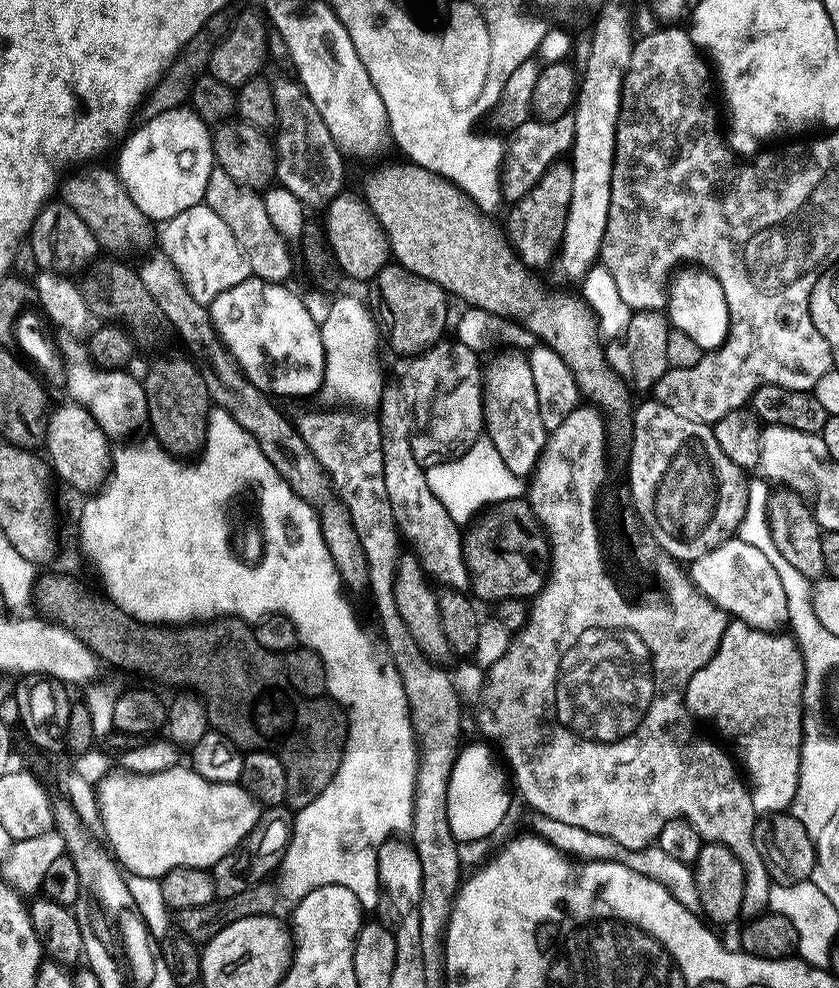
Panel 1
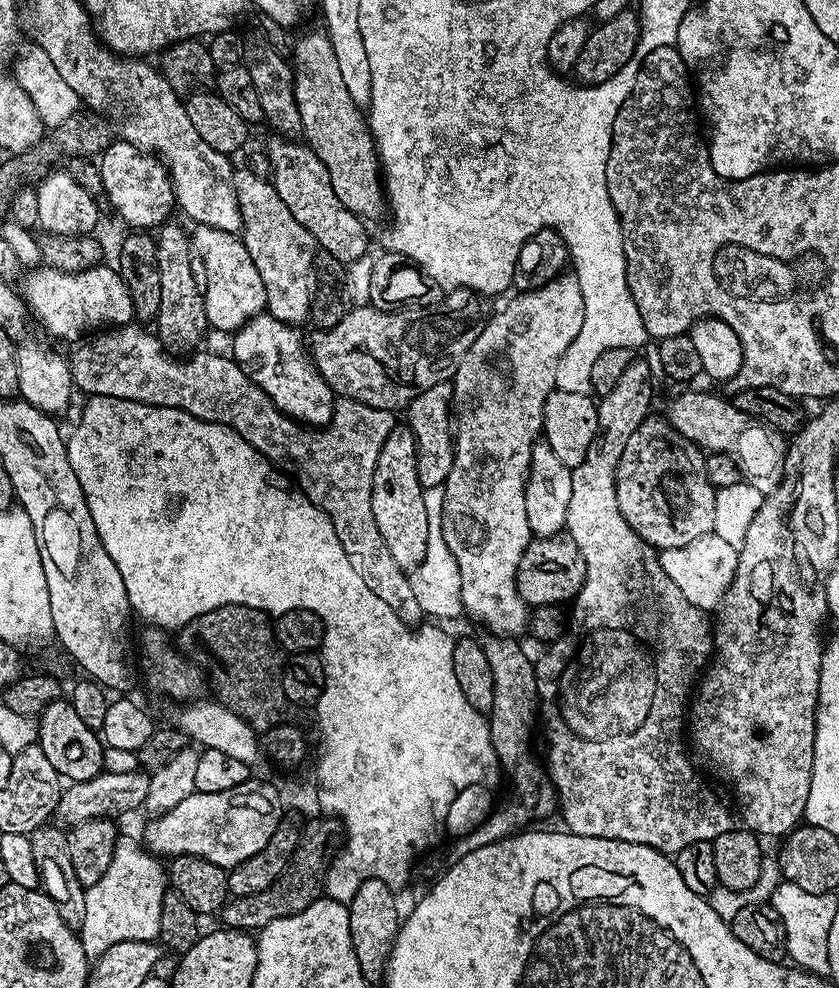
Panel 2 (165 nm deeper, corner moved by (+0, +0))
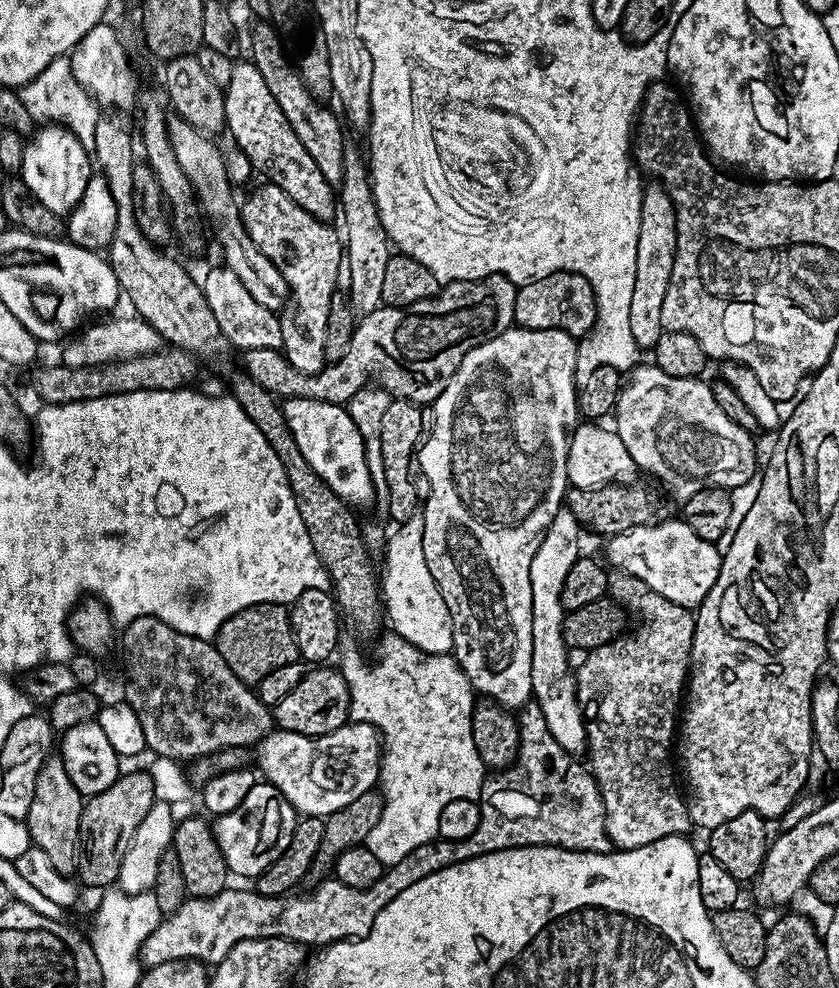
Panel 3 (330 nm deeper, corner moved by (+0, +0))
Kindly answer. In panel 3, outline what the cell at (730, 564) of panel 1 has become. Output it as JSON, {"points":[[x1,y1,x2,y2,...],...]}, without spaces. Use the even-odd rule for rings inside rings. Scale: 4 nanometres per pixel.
{"points":[[664,518,654,524,634,526,611,537,607,542,607,563,613,569,646,582,650,590,683,608,695,609,706,598,706,594,710,594,710,586,718,582,721,549,713,541,698,538,698,534,690,530,683,518]]}

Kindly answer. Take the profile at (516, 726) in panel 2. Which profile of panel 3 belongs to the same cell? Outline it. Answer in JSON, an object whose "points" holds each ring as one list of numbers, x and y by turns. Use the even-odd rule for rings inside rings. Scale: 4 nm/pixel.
{"points":[[529,702,519,709,518,723,520,725,520,741,518,742,518,750,516,758,506,768,499,769,495,774,489,775,485,779,482,790,480,791,480,821,474,830,474,834,470,834,461,840,445,840,437,838,426,842,422,846,418,846,418,850,410,850,410,854,406,854,406,858,402,858,402,862,387,865,382,874,382,878,378,878,378,882,374,882,374,886,366,886,365,888,355,888,354,886,346,886,340,880,335,878,325,878,315,885,313,892,308,892,305,896,296,896,300,894,289,894,287,896,263,896,260,892,248,888,235,888,229,886,223,892,207,896,201,900,189,898,184,901,182,906,178,906,178,910,167,913,161,919,160,925,154,930,154,934,150,934,150,938,146,938,140,945,138,960,145,969,154,966,162,966,162,962,170,962,171,960,200,960,203,964,215,966,226,958,226,954,230,954,230,950,234,950,234,946,238,942,246,942,247,940,257,940,258,938,286,938,293,940,296,944,311,946,311,944,320,944,316,946,327,946,335,944,337,940,351,940,365,936,367,932,374,926,374,918,380,910,385,909,390,902,394,902,394,898,398,898,398,894,402,894,402,890,407,890,409,886,414,886,414,882,418,882,422,878,426,878,426,874,434,874,438,870,446,870,446,866,454,866,458,862,466,862,475,856,482,854,490,854,494,850,506,850,507,848,521,848,522,846,558,846,566,850,574,850,575,852,606,852,609,851,610,841,608,831,606,830,606,814,604,813,604,803,602,802,602,794,599,786,596,785,596,779,592,777,591,771,587,767,584,768,579,764,579,759,573,756,573,753,566,751,562,746,558,746,558,738,554,738,554,734,550,734,550,726,546,726,546,718,542,718,542,710,535,702]]}

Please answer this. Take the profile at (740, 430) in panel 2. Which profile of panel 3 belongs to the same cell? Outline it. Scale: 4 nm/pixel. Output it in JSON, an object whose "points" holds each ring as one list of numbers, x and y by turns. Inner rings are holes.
{"points":[[644,362,627,373,623,381,620,397,614,409,614,431,622,438,622,446,630,450,637,469,649,472,660,479,659,487,669,492,677,502,689,500,698,490,707,488,727,488,742,486,752,476,757,475,756,444,753,433,742,430,714,402,711,383,700,378,674,378,656,367,655,363]]}

